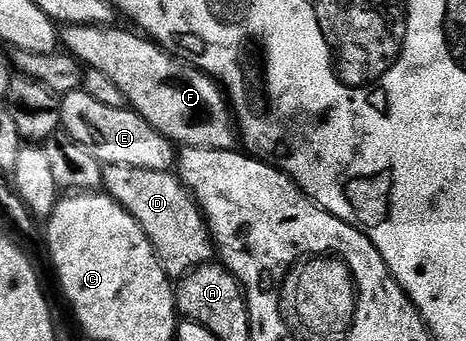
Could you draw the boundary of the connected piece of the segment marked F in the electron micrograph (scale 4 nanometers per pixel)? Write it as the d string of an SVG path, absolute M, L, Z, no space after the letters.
M65 24L60 29L59 40L78 64L107 74L123 92L126 105L174 145L207 150L236 149L239 129L228 95L221 85L206 72L186 64L144 35L117 27Z

